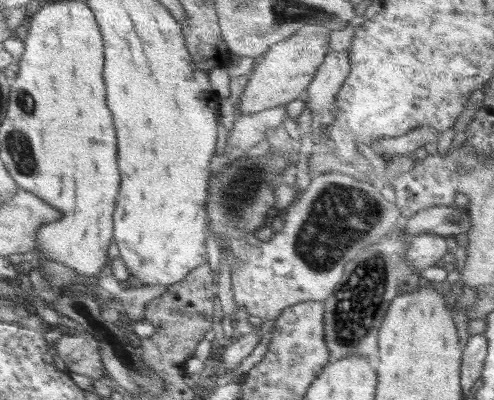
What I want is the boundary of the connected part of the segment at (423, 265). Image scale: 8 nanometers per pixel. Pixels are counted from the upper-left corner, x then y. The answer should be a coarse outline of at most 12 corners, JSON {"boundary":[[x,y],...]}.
{"boundary":[[445,236],[411,237],[407,264],[418,271],[442,264]]}

